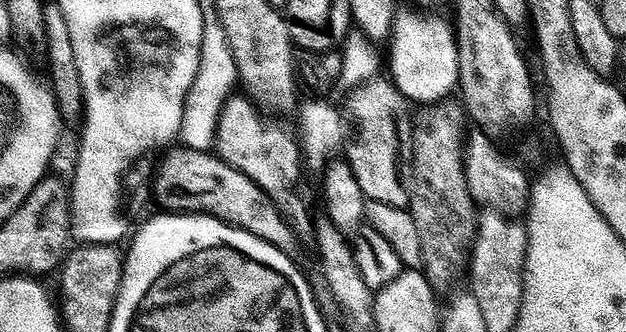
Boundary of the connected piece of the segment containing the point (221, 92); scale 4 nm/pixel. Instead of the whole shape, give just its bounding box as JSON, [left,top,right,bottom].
[179,25,237,153]

